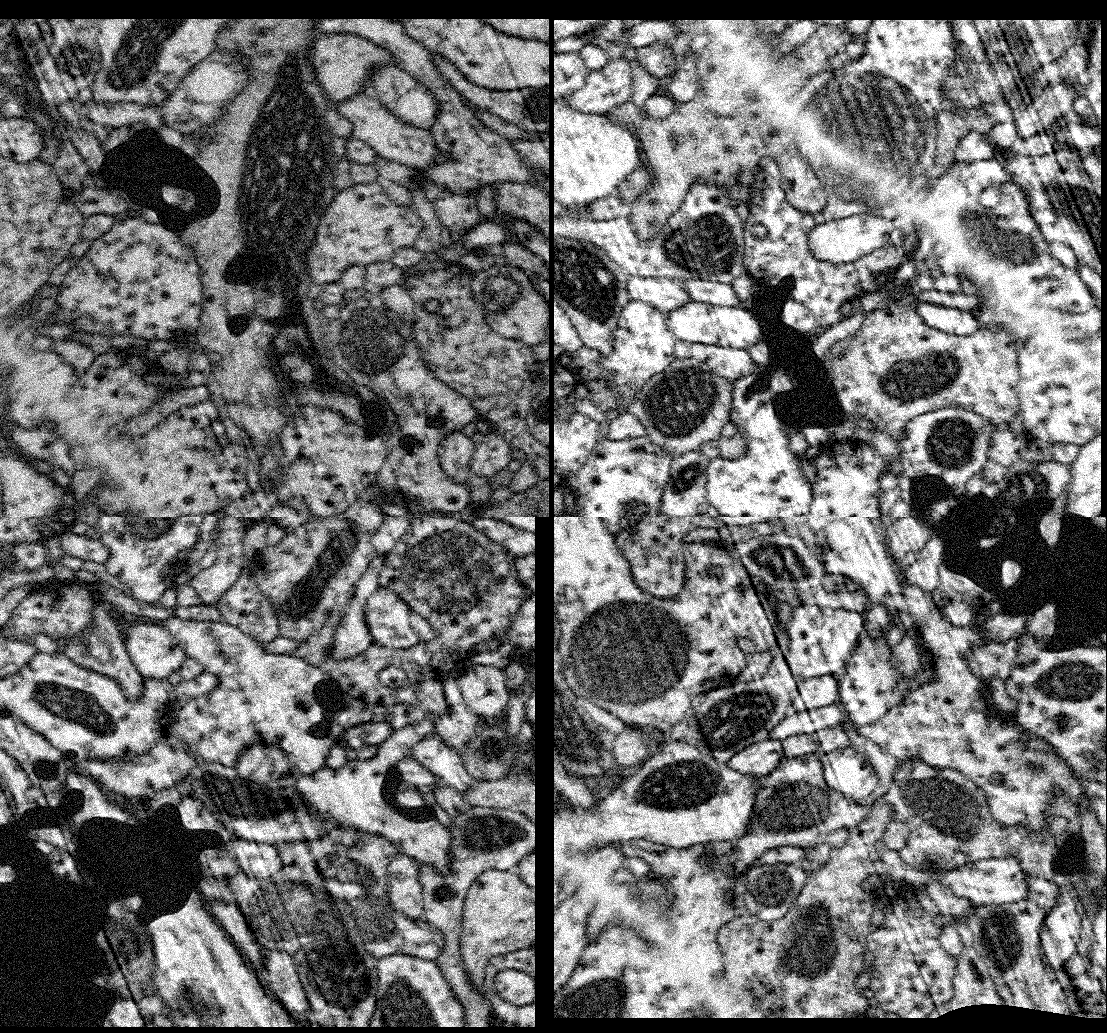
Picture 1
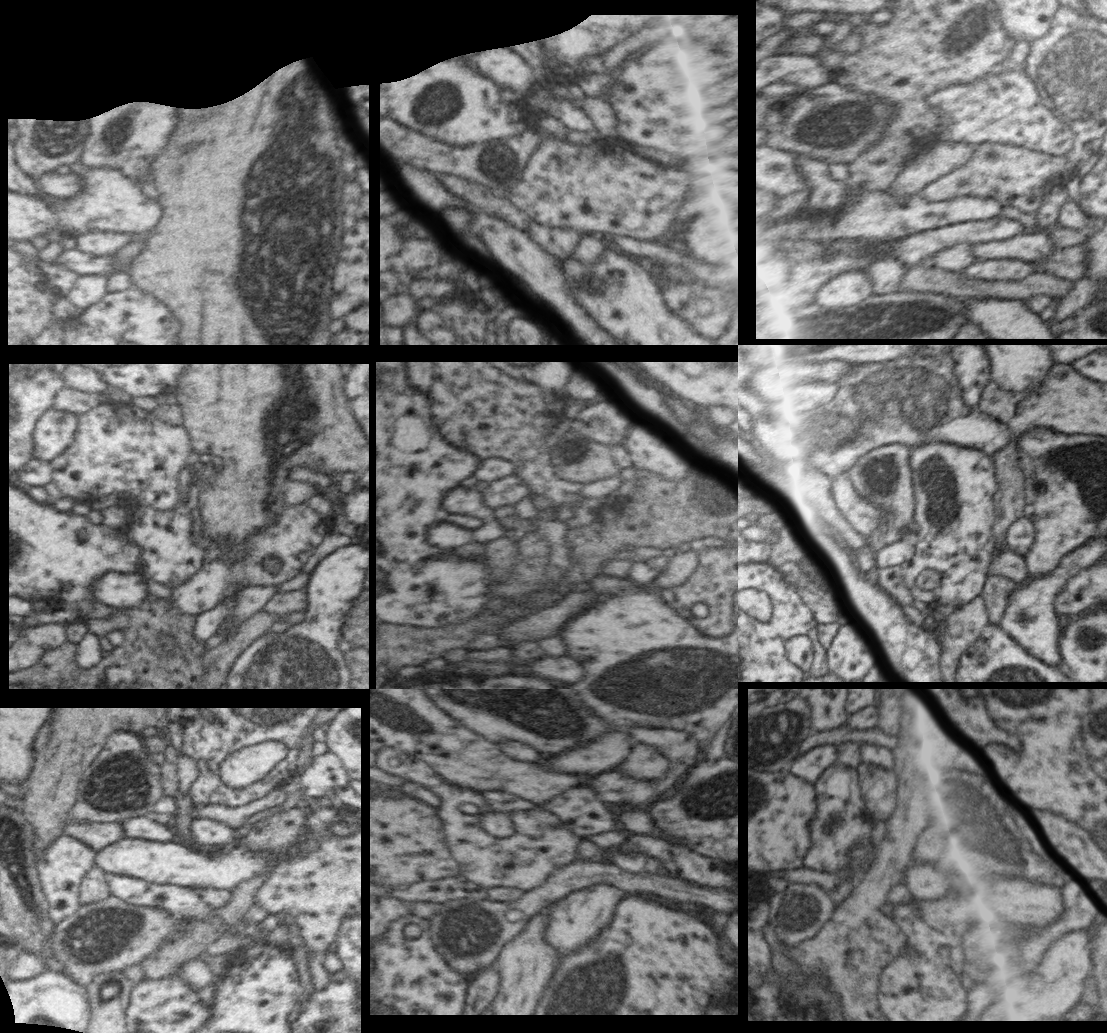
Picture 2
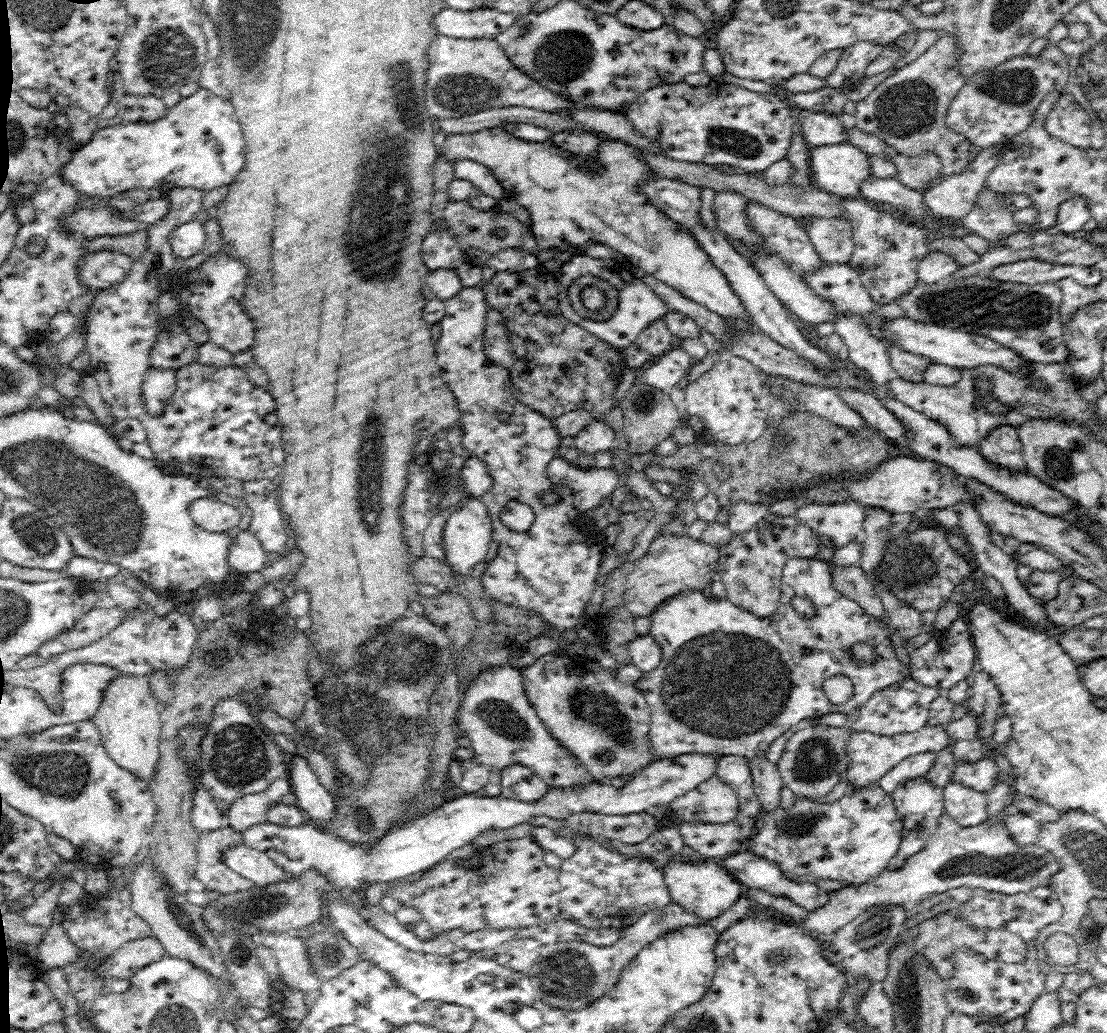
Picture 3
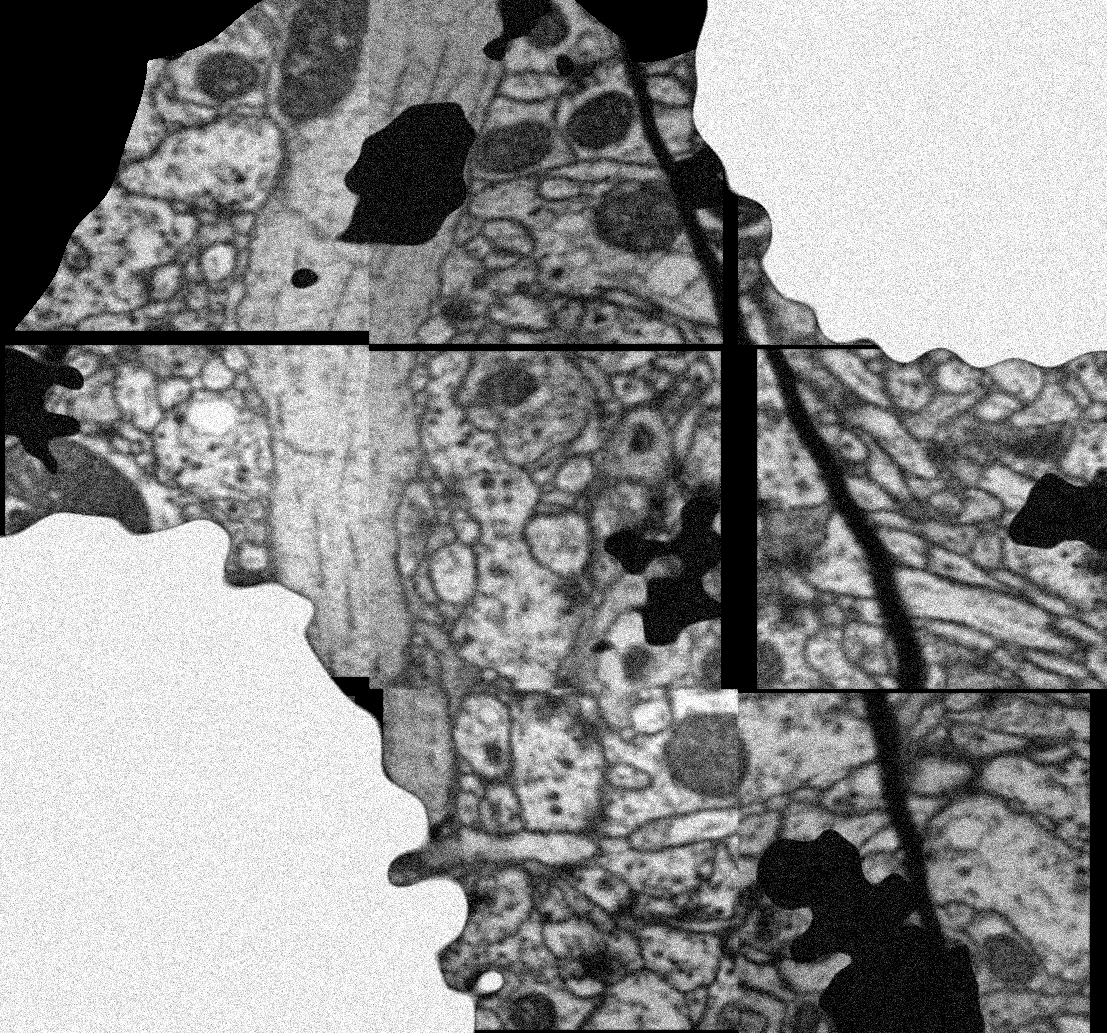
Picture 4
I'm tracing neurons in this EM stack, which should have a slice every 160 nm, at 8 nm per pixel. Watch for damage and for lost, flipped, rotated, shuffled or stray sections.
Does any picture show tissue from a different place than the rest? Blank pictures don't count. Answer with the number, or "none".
none

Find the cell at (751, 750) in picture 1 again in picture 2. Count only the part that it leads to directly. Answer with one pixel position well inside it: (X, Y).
(812, 766)

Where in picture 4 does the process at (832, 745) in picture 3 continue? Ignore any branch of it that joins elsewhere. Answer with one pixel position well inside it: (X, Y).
(755, 835)

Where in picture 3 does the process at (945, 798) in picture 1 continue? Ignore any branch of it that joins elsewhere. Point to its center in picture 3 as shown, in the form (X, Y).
(1095, 864)

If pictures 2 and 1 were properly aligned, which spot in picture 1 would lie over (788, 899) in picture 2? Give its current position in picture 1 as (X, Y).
(758, 885)

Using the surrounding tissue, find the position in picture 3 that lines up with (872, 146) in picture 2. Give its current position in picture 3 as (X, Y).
(936, 132)

